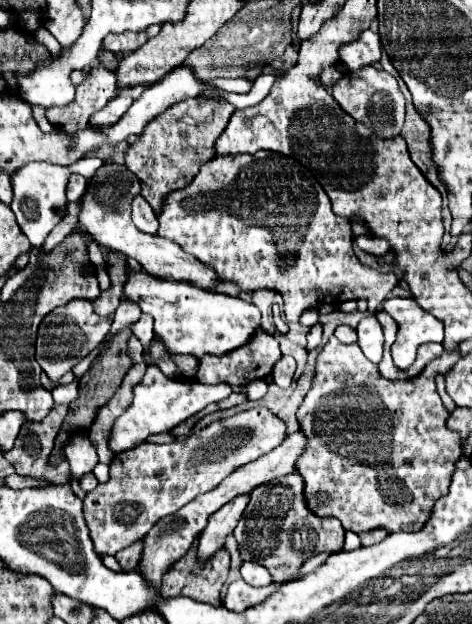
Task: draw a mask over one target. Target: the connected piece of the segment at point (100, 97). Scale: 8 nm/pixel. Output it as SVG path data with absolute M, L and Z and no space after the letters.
M96 65L90 69L88 79L76 85L74 101L64 107L48 107L46 119L64 133L74 135L76 131L86 129L88 117L116 95L118 85L114 71L104 65Z

